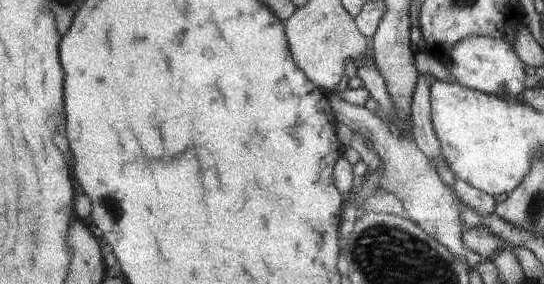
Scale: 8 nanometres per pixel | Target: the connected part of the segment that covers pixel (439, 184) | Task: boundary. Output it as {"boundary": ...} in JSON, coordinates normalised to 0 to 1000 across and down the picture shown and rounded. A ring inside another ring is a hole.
{"boundary":[[[597,320],[596,335],[605,338],[608,380],[623,430],[636,437],[647,465],[664,472],[686,504],[691,539],[708,577],[706,606],[697,630],[699,655],[739,711],[752,771],[783,806],[785,824],[814,856],[836,901],[844,901],[844,923],[857,930],[857,873],[847,852],[844,704],[825,676],[825,662],[813,634],[801,585],[792,577],[792,563],[781,549],[781,535],[774,535],[763,486],[757,479],[737,486],[721,475],[713,437],[689,408],[686,387],[634,359],[631,345],[623,345],[623,327],[618,320]]]}

